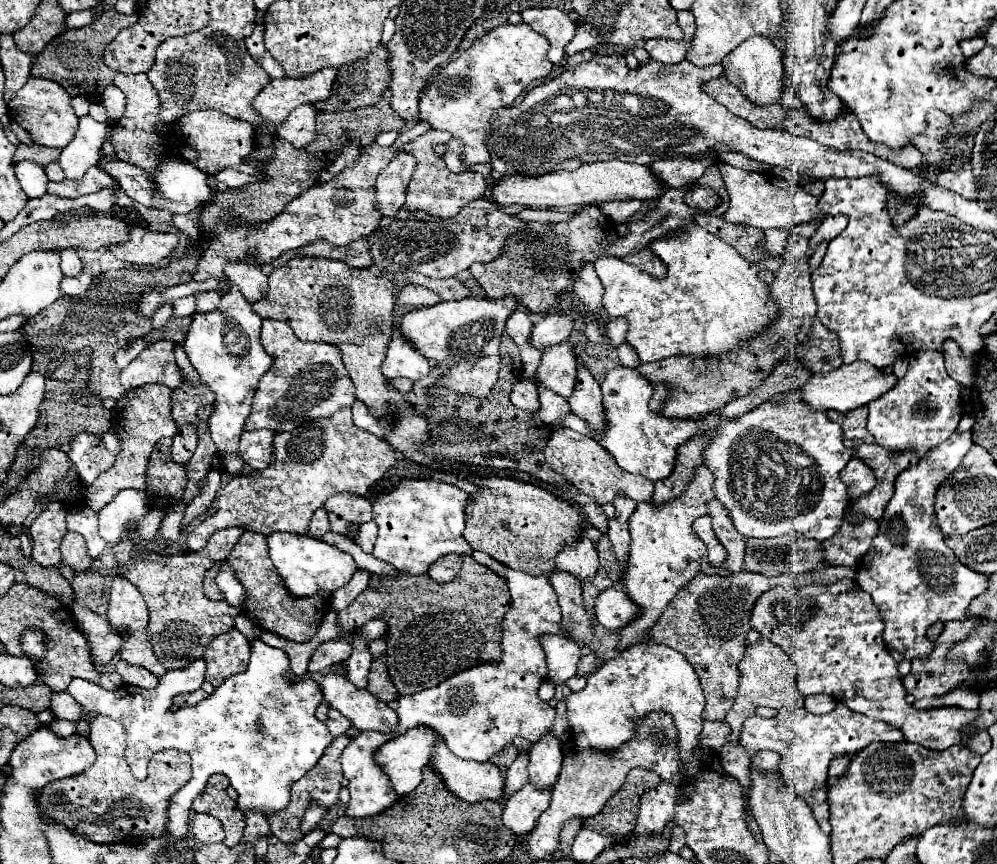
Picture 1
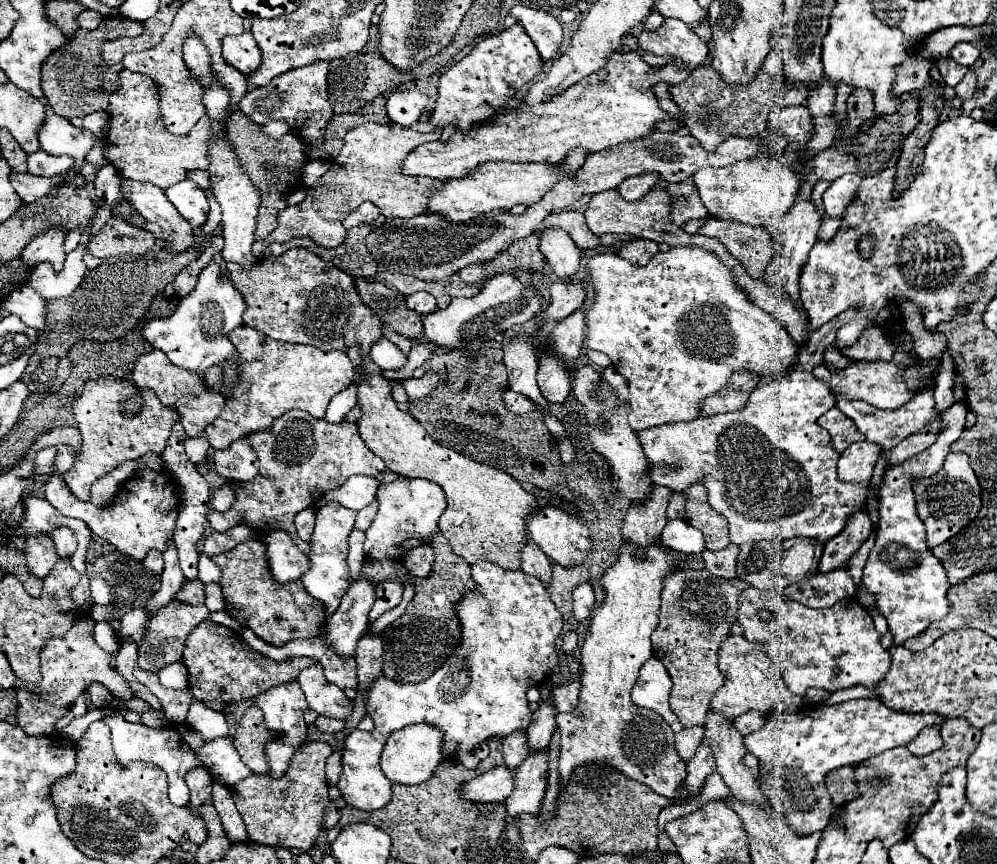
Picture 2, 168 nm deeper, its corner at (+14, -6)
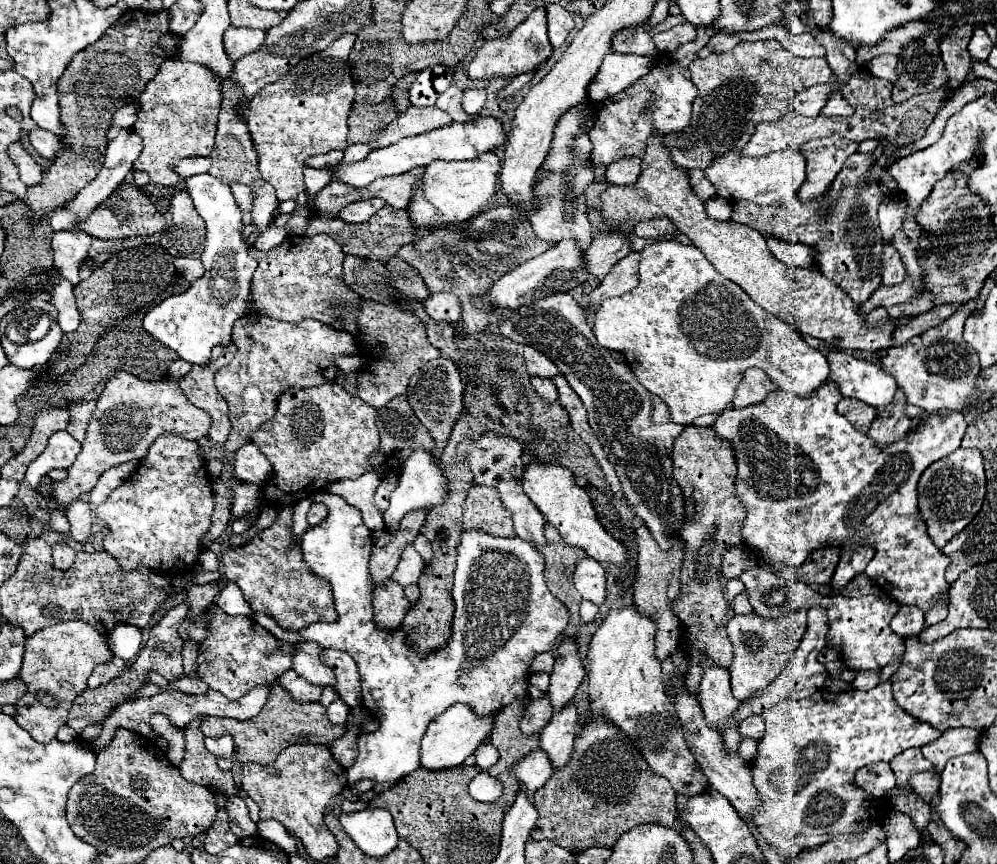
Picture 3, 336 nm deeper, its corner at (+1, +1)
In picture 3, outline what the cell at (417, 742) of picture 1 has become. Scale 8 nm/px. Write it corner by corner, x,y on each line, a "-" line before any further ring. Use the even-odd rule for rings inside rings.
467,704
449,706
429,724
427,734
421,740
421,766
427,770
443,770
463,764
463,760
469,758
479,744
489,742
493,732
493,722
495,716
477,716
475,710
471,710
471,706

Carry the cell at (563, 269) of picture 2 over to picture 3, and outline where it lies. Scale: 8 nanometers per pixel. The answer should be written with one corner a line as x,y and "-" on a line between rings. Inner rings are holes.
585,104
571,106
571,110
561,114
555,126
551,150
547,152
543,164
537,170
539,182
533,186
533,192
539,198
539,202
543,202
543,206
539,206
539,210
529,216
529,224
541,240
561,242
573,238
579,242
579,248
583,252
589,248
593,240
591,224
587,220
585,190
595,180
597,174
595,166
591,166
591,140
587,136
585,122
587,122

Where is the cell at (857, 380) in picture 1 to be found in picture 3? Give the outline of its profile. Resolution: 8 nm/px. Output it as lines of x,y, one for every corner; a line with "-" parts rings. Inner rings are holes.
977,298
963,304
953,316
949,316
941,326
931,328
919,336
913,336
903,346
889,348
889,354
879,360
879,364
895,378
897,386
903,388
907,402
919,406
923,412
961,412
969,414
979,404
977,380
981,376
979,356
963,340
965,318
975,310

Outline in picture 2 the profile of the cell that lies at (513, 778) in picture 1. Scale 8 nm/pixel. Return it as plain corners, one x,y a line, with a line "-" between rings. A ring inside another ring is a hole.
516,731
502,739
502,753
504,753
504,765
512,771
518,769
518,765
528,757
528,745
526,745
526,733

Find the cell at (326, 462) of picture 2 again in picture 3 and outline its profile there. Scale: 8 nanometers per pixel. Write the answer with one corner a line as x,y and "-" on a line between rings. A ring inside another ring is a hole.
319,384
307,390
287,390
279,396
277,414
273,420
265,422
257,432
251,434
251,440
263,450
273,468
273,478
263,486
265,500
273,506
285,506
307,496
305,490
327,490
329,484
343,478
359,478
369,466
369,454
379,448
379,430
375,426
377,410
367,406
359,396
347,394
339,384

